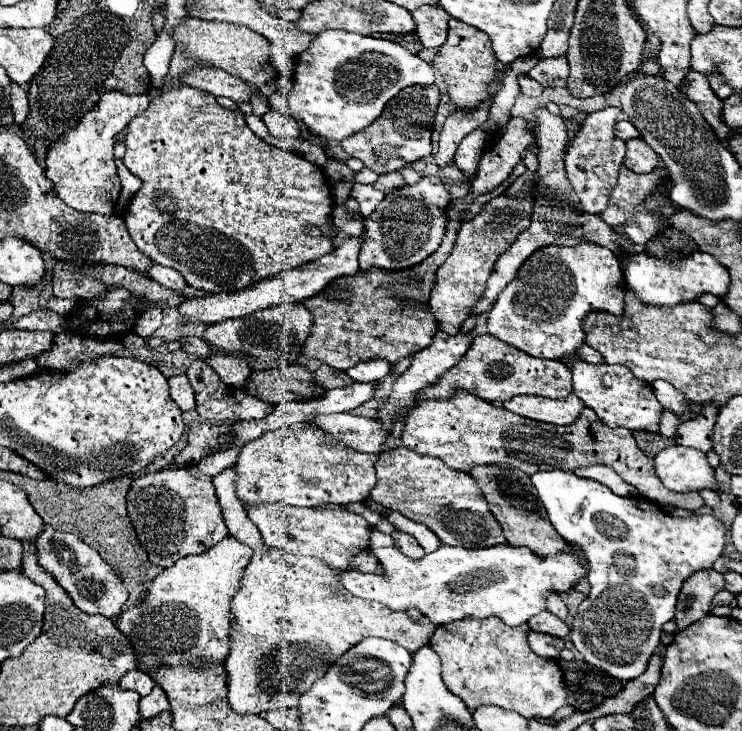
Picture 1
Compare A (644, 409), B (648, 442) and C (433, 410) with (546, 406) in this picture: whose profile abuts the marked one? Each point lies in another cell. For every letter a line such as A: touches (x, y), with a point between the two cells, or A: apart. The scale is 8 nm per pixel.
A: touches (579, 398)
B: apart
C: touches (542, 421)

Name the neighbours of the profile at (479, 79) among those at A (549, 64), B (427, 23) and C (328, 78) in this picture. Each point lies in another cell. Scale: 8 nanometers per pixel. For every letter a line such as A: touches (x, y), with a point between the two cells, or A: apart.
A: apart
B: touches (446, 34)
C: touches (436, 70)

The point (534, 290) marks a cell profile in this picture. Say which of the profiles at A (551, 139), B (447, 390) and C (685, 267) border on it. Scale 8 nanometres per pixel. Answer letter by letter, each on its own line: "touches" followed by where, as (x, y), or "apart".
A: touches (558, 246)
B: touches (520, 349)
C: touches (623, 273)

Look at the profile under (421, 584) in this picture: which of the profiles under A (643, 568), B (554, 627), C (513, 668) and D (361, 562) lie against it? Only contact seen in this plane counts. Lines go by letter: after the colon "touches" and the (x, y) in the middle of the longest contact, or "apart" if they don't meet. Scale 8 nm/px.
A: touches (584, 556)
B: touches (537, 613)
C: touches (485, 618)
D: touches (361, 571)

